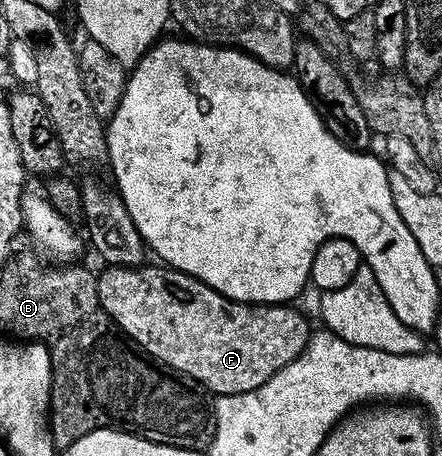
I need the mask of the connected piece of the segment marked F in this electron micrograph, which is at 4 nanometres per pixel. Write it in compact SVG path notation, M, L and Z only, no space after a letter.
M113 266L103 267L97 273L98 293L100 294L100 306L112 318L112 322L116 322L116 326L120 326L120 330L124 330L124 334L128 334L128 338L132 338L144 349L148 354L152 354L152 358L156 358L160 362L164 362L172 370L180 370L184 374L188 374L188 378L192 378L198 384L206 389L207 393L213 394L215 397L222 395L244 394L246 391L256 390L260 386L264 386L266 382L282 367L288 366L290 362L297 358L306 348L312 335L312 327L294 309L289 303L284 304L241 304L239 300L229 300L224 294L220 294L214 288L209 288L204 281L198 280L194 276L190 276L186 272L177 272L169 266L157 266L158 268L146 268L147 266L139 266L136 268L115 268Z

